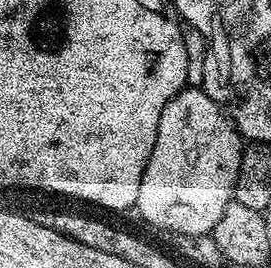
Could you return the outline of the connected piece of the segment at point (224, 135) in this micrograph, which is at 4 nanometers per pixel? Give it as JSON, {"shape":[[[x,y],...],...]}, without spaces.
{"shape":[[[202,87],[183,88],[163,106],[155,146],[139,182],[135,212],[166,234],[212,233],[233,199],[242,147],[243,137],[222,107]]]}

